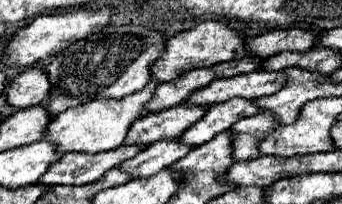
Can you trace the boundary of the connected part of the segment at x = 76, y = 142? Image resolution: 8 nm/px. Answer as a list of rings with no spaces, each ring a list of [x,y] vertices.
[[[152,79],[144,91],[138,91],[136,95],[128,95],[128,99],[98,99],[98,101],[88,101],[82,103],[80,107],[72,107],[60,115],[56,115],[48,129],[46,129],[46,139],[58,145],[58,151],[84,151],[84,153],[100,153],[100,151],[110,151],[116,149],[124,143],[124,135],[128,133],[128,127],[146,115],[144,107],[148,105],[148,99],[152,99],[154,91],[158,87],[158,81]]]

